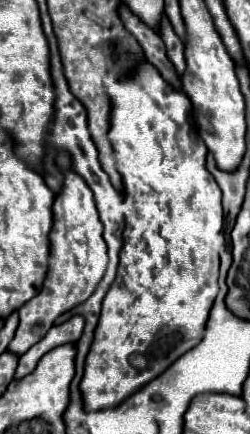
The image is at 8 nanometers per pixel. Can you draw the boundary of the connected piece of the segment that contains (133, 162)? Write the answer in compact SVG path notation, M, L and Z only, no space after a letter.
M142 63L142 67L138 67L138 71L134 71L134 75L118 77L116 85L106 87L106 95L110 97L110 143L114 147L116 169L122 175L122 183L124 183L124 201L122 203L124 203L126 227L122 231L124 245L122 245L122 253L120 253L118 273L116 273L116 279L114 279L114 283L110 285L110 289L108 289L108 293L104 297L106 305L102 303L100 321L98 321L98 327L96 327L96 333L94 333L94 341L92 341L90 353L86 357L84 379L80 383L86 411L98 411L98 409L106 409L106 407L116 407L128 395L132 395L134 391L144 387L148 381L158 377L166 367L170 367L174 363L174 359L182 357L186 351L190 351L192 347L196 347L202 341L204 327L206 327L206 321L210 317L210 307L214 305L214 299L218 295L220 249L224 247L224 237L222 237L224 213L222 213L222 203L220 203L222 201L222 191L220 191L218 183L214 181L214 177L210 175L210 171L206 169L206 153L208 153L208 149L202 143L202 139L198 135L198 129L194 127L190 99L182 91L172 87L152 63Z

